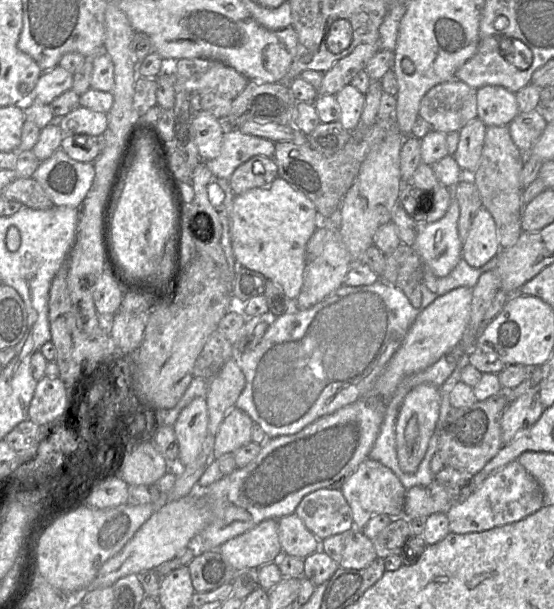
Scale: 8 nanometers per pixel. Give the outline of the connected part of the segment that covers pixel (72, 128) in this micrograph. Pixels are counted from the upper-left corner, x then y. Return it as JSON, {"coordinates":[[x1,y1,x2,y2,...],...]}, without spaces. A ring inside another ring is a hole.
{"coordinates":[[78,106,58,119,58,124,64,136,87,135,100,138,107,128,107,113]]}

